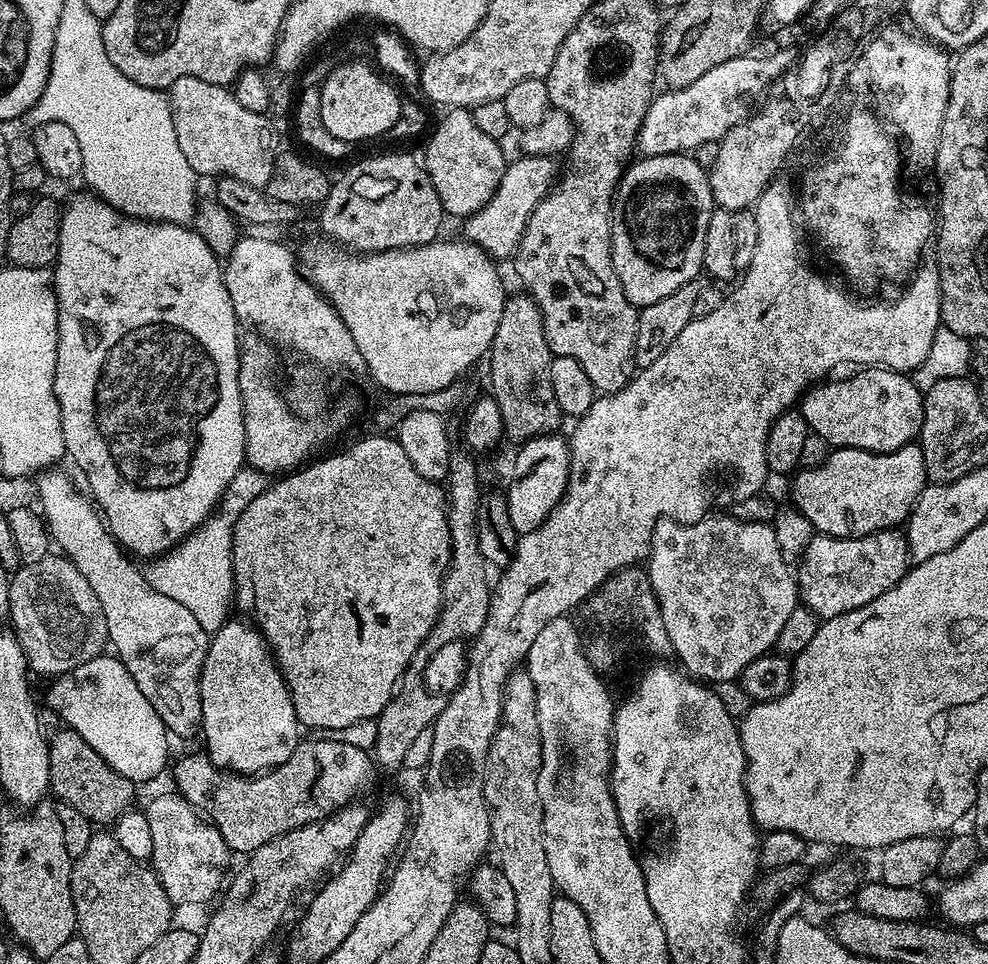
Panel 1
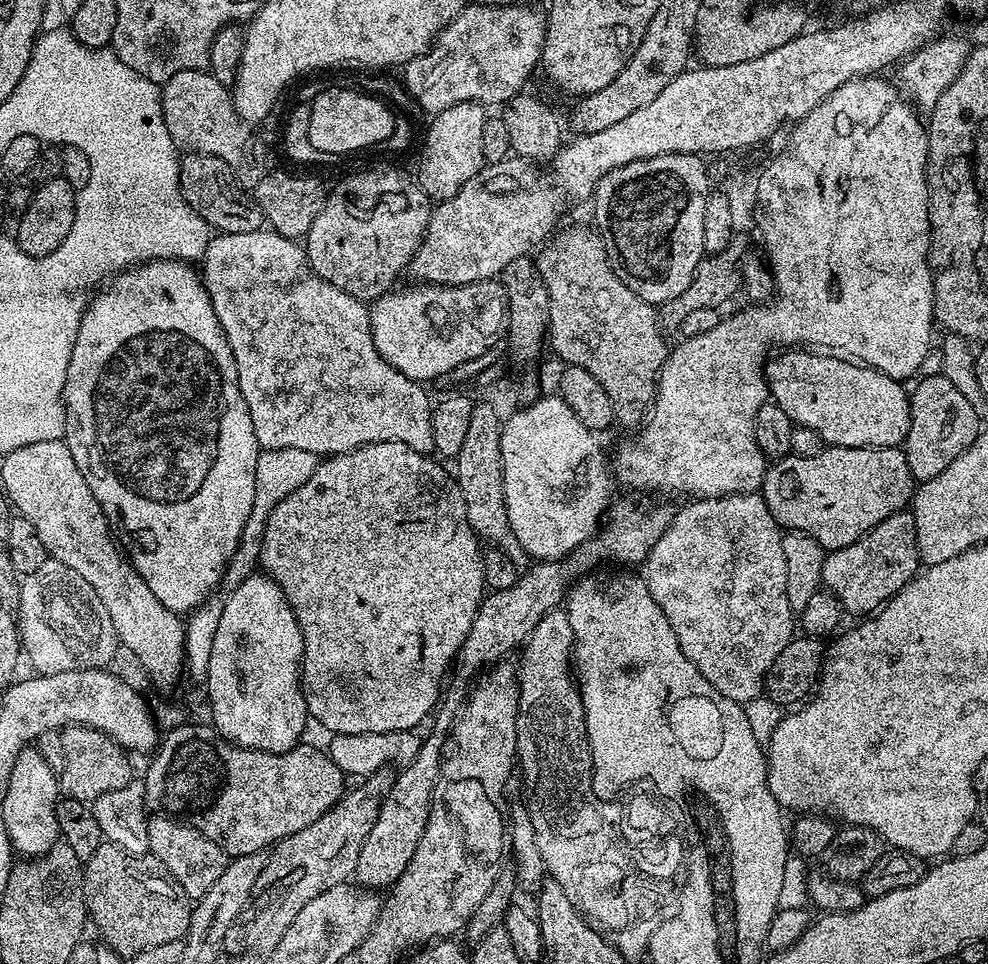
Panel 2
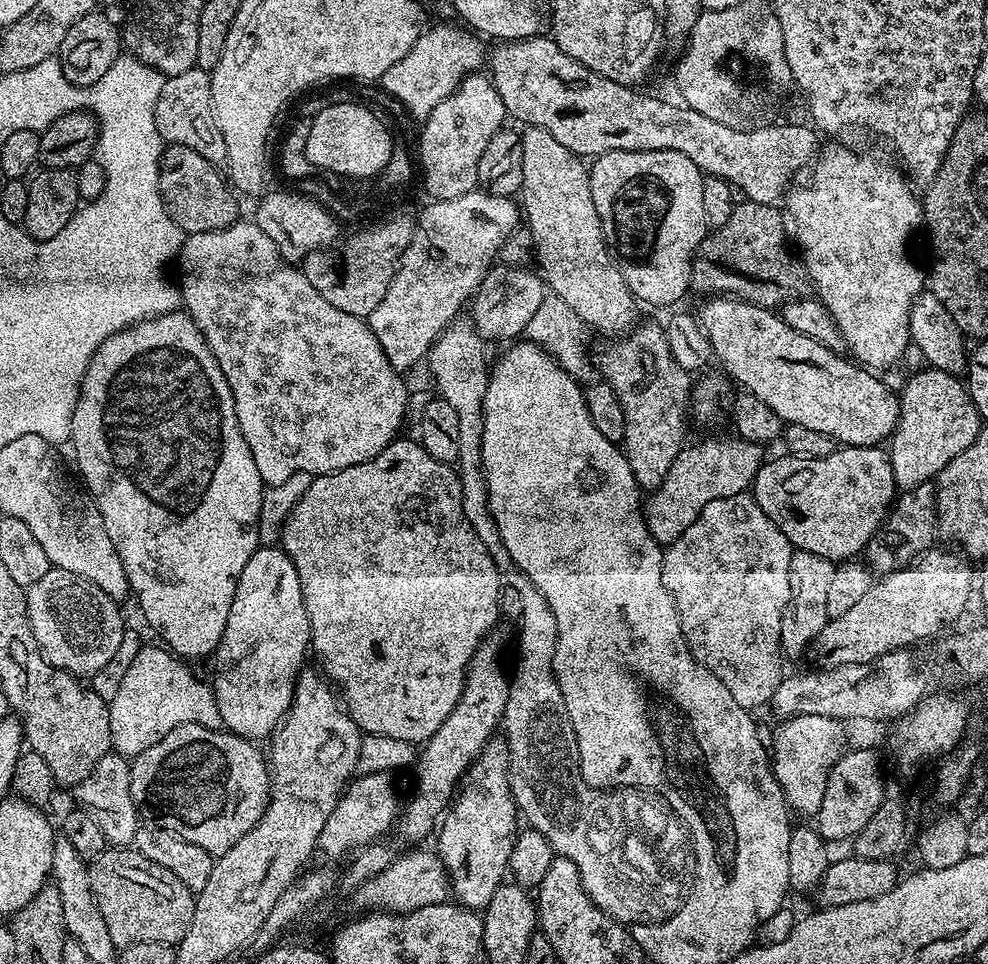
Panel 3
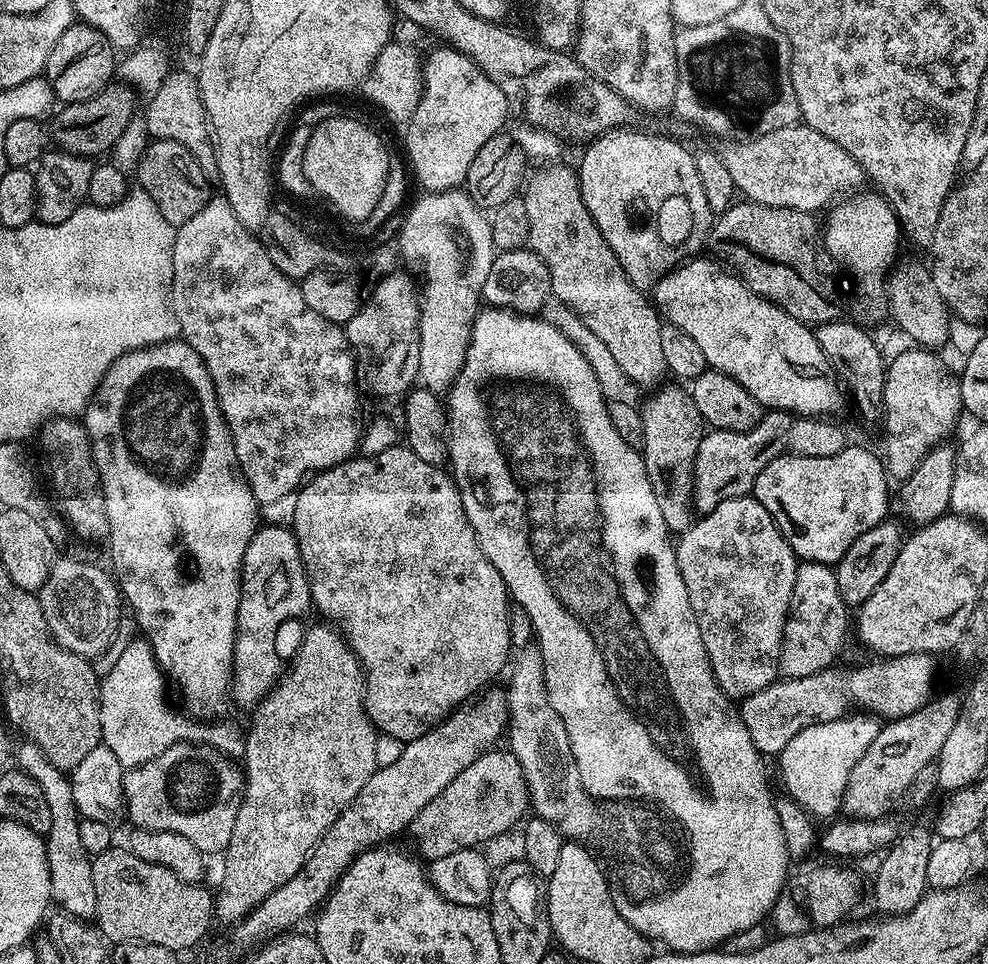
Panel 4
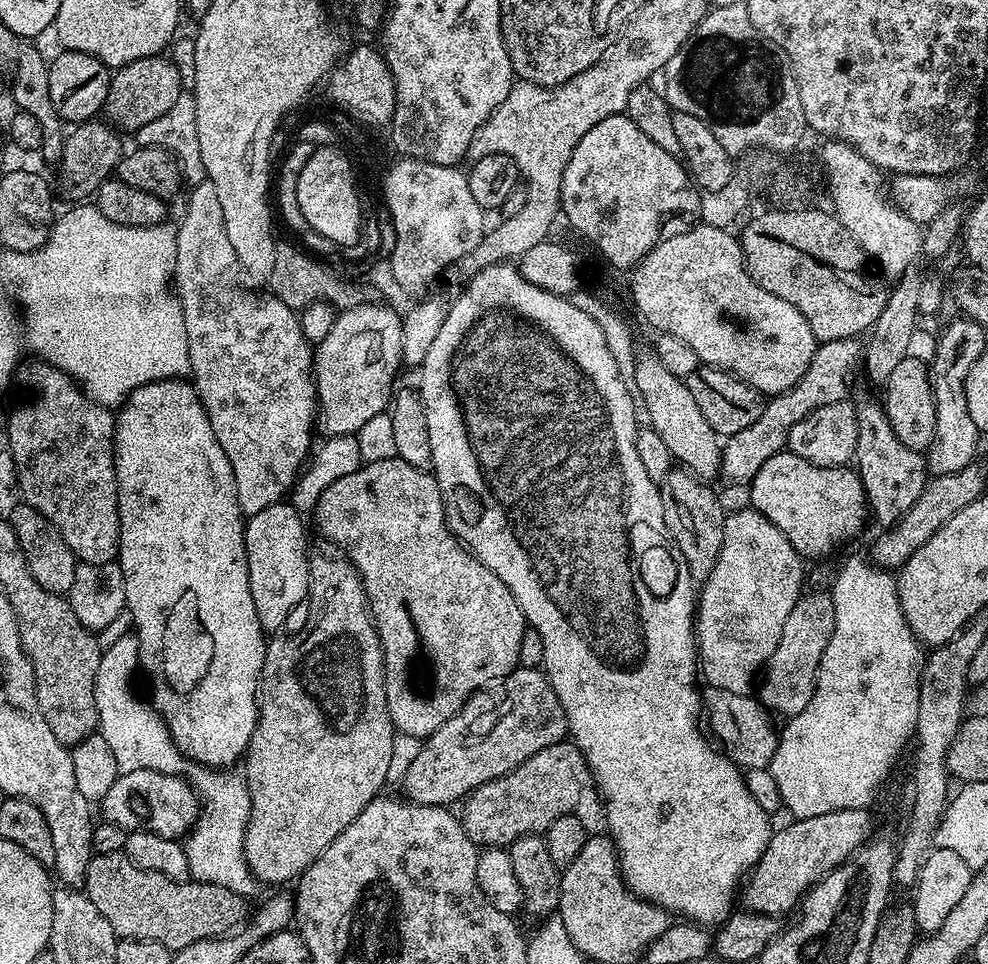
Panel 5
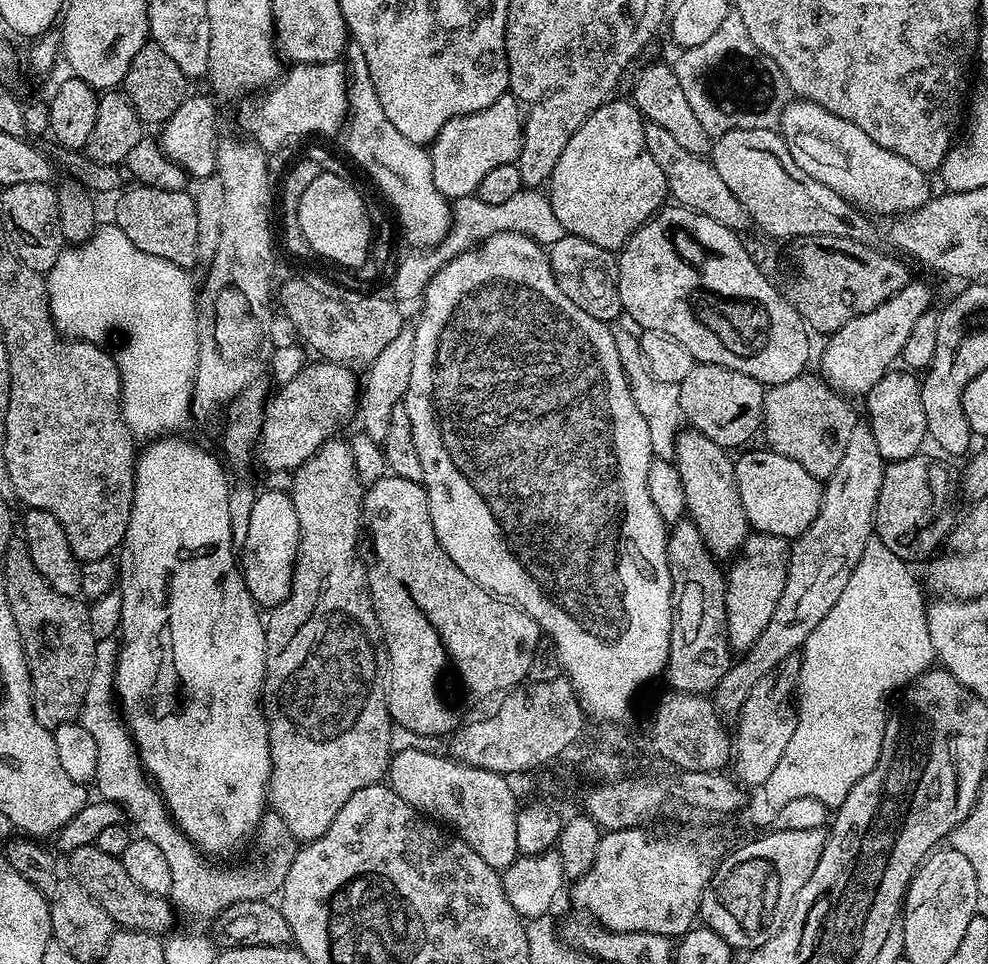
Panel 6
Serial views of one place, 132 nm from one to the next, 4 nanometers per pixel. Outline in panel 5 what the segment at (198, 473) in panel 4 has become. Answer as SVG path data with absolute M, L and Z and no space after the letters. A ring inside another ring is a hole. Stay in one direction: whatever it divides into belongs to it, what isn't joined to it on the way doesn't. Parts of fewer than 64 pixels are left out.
M177 378L174 380L155 380L146 386L142 386L138 390L134 390L128 395L127 400L120 405L115 413L116 418L116 437L114 438L114 454L116 455L116 481L118 482L118 514L120 515L120 554L118 563L122 570L122 578L124 579L124 589L126 590L126 598L124 599L126 611L132 616L132 626L134 635L140 643L140 659L139 667L148 675L148 684L152 687L152 696L150 695L150 703L159 714L163 727L172 735L172 741L176 743L177 749L181 753L183 751L192 760L197 760L197 765L207 766L213 770L224 770L241 759L248 750L248 743L256 729L256 713L258 711L258 689L260 687L260 671L262 670L262 662L264 661L264 650L266 647L266 633L264 627L258 622L258 610L254 610L254 598L250 594L250 578L248 577L248 563L246 562L246 546L244 545L244 526L245 517L242 515L238 506L238 490L234 486L234 470L230 466L230 458L226 458L226 450L222 450L222 446L218 446L218 438L214 438L214 430L210 426L210 418L206 414L206 410L200 401L200 395L196 393L195 387L187 379Z

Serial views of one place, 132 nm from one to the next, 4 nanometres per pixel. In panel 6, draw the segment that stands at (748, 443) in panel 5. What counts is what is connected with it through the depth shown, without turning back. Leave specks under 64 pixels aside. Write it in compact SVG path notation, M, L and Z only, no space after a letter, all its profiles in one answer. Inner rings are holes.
M913 279L905 288L898 290L898 294L882 302L882 306L870 310L870 314L858 314L858 318L850 318L846 326L842 326L827 337L828 345L820 356L820 369L818 369L824 383L845 398L863 397L882 379L884 373L895 365L892 363L900 360L900 352L906 346L906 338L910 338L910 330L914 330L914 322L918 322L918 318L922 318L922 314L932 307L931 290L922 281Z

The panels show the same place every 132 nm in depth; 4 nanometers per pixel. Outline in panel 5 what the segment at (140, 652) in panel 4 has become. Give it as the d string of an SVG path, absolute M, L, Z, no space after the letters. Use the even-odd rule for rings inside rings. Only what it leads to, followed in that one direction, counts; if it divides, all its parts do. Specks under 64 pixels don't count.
M134 634L118 638L111 646L103 649L98 662L98 674L94 678L94 702L98 706L98 734L106 738L110 751L114 754L117 766L126 772L135 768L159 769L160 752L168 752L164 760L172 764L176 760L177 746L172 735L162 730L162 721L156 709L147 699L144 700L132 689L132 679L138 676L140 643ZM204 766L199 771L194 787L202 801L200 816L182 840L189 877L201 884L217 884L240 896L252 898L258 889L258 881L244 857L244 831L250 822L248 784L236 770L213 770Z

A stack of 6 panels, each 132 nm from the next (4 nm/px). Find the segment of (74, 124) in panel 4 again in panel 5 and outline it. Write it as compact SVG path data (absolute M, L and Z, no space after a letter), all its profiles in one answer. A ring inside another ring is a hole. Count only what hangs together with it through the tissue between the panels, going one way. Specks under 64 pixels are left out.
M161 54L138 58L112 72L110 90L106 94L102 112L113 128L124 134L135 134L142 126L146 126L146 122L154 122L154 118L166 114L166 110L170 110L170 106L178 102L182 91L180 68L166 57L167 55Z

